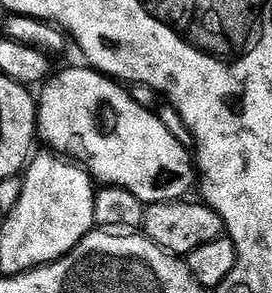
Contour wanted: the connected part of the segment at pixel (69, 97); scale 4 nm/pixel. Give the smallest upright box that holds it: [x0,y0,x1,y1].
[37,68,199,204]

